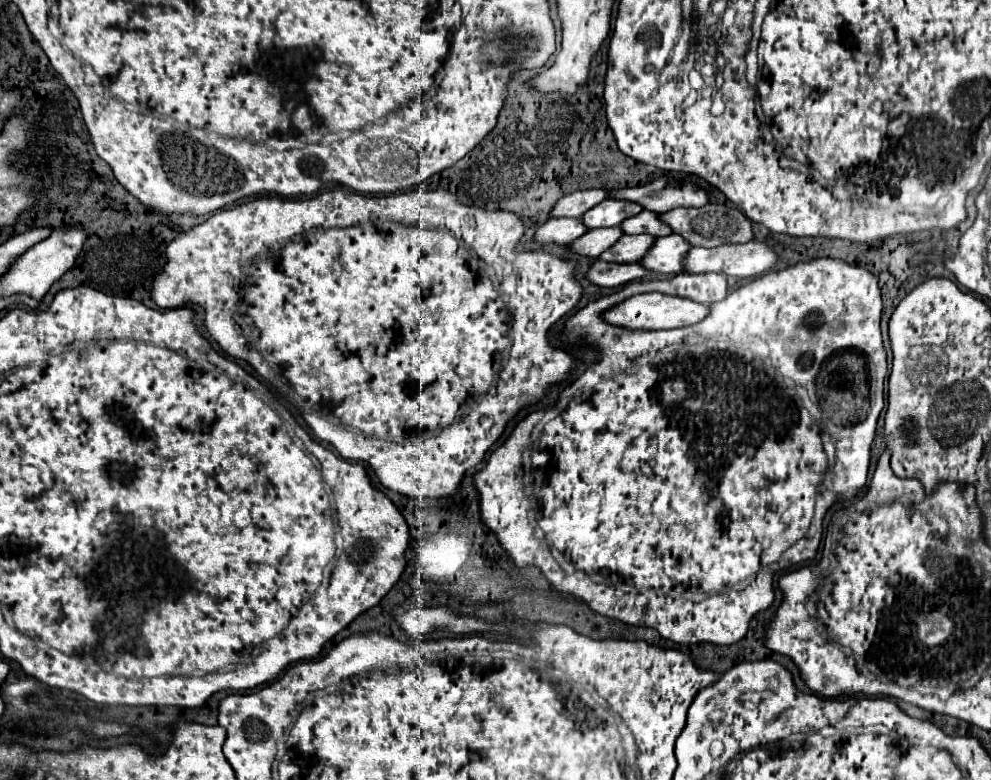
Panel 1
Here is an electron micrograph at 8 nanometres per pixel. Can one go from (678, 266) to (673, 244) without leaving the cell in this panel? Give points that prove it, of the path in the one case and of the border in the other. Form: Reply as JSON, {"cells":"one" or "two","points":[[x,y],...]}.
{"cells":"one","points":[[675,264]]}

